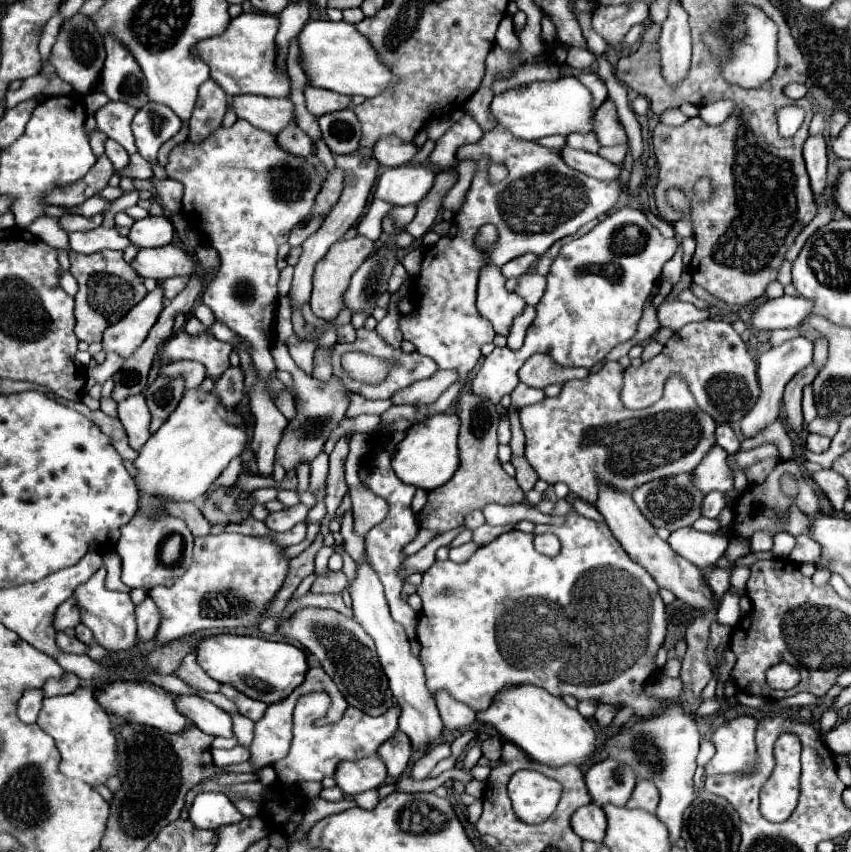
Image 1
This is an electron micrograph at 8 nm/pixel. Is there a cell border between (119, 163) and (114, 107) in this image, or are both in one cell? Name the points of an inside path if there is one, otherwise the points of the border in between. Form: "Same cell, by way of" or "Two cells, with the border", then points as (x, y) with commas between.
Two cells, with the border (108, 138), (113, 139), (116, 143), (119, 143), (131, 156)

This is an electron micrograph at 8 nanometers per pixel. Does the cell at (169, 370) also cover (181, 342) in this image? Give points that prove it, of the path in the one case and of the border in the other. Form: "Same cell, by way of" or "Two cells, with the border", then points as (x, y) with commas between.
Two cells, with the border (164, 363), (170, 364), (174, 361), (181, 360), (199, 361), (203, 366), (206, 366), (207, 377)

